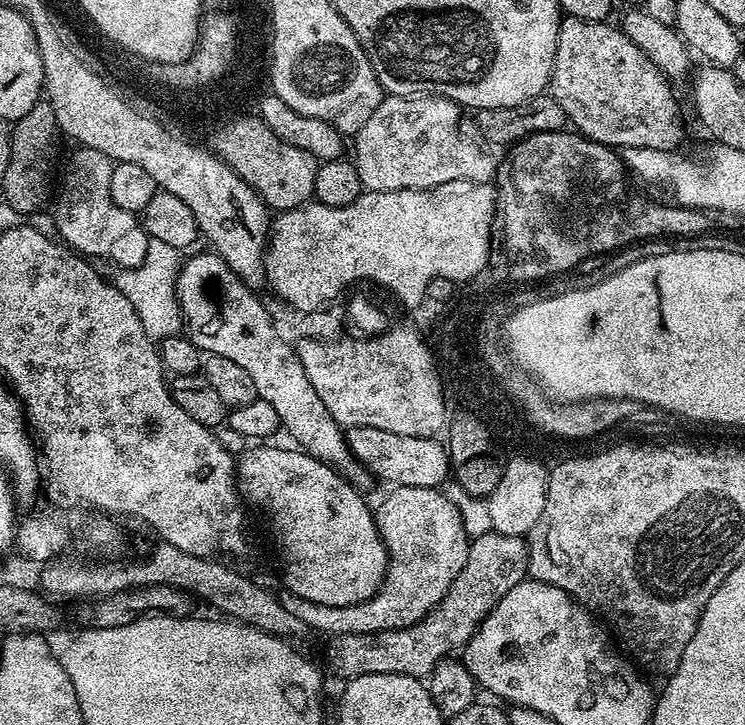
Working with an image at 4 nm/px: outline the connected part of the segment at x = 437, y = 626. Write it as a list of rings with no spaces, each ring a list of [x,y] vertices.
[[[493,531],[477,536],[469,543],[466,566],[462,566],[462,574],[458,574],[458,578],[454,578],[450,590],[444,596],[442,605],[444,616],[433,615],[431,618],[414,625],[413,628],[407,629],[403,633],[405,644],[396,644],[398,636],[394,632],[346,634],[335,637],[331,641],[333,644],[328,648],[328,660],[332,663],[333,670],[338,675],[344,676],[343,678],[355,678],[366,674],[406,674],[407,676],[426,678],[432,673],[434,666],[451,653],[448,652],[451,648],[463,649],[469,638],[476,632],[477,623],[483,620],[485,616],[489,616],[494,610],[494,606],[498,606],[498,602],[502,602],[502,598],[506,594],[510,594],[510,590],[514,590],[514,586],[518,586],[518,582],[527,576],[528,545],[521,537],[507,536],[501,532]]]

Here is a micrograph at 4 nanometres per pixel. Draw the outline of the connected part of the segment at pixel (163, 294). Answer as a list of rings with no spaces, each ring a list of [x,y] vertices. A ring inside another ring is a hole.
[[[151,239],[143,264],[117,273],[119,276],[114,282],[116,287],[129,299],[135,313],[138,314],[139,321],[142,322],[144,332],[154,342],[163,342],[183,329],[180,305],[176,300],[176,278],[181,263],[179,249],[167,245],[166,242]]]

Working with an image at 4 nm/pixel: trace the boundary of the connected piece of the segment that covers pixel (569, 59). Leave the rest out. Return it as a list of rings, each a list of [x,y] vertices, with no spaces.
[[[565,15],[560,21],[560,33],[556,43],[556,57],[552,63],[552,78],[550,81],[550,94],[562,106],[567,123],[581,136],[586,136],[590,140],[597,140],[599,144],[606,144],[613,150],[629,148],[630,146],[646,146],[654,150],[672,152],[680,144],[680,139],[684,136],[684,128],[680,125],[680,104],[676,101],[676,96],[672,93],[673,85],[667,76],[661,74],[658,66],[654,66],[652,59],[639,48],[639,46],[628,37],[619,27],[611,28],[608,22],[601,22],[596,18],[581,18],[578,16]]]

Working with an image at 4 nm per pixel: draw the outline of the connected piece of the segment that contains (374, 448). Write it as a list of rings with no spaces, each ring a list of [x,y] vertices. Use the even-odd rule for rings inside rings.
[[[362,426],[361,428],[348,428],[346,432],[346,437],[348,439],[348,448],[352,451],[352,458],[357,464],[361,464],[364,471],[371,474],[373,477],[376,476],[380,480],[385,480],[388,486],[395,486],[397,488],[405,488],[406,486],[418,486],[419,488],[437,488],[443,485],[443,480],[446,481],[450,476],[450,461],[448,459],[448,454],[443,443],[440,444],[436,441],[436,438],[429,438],[427,436],[411,436],[410,434],[390,434],[390,430],[378,430],[374,426]]]

